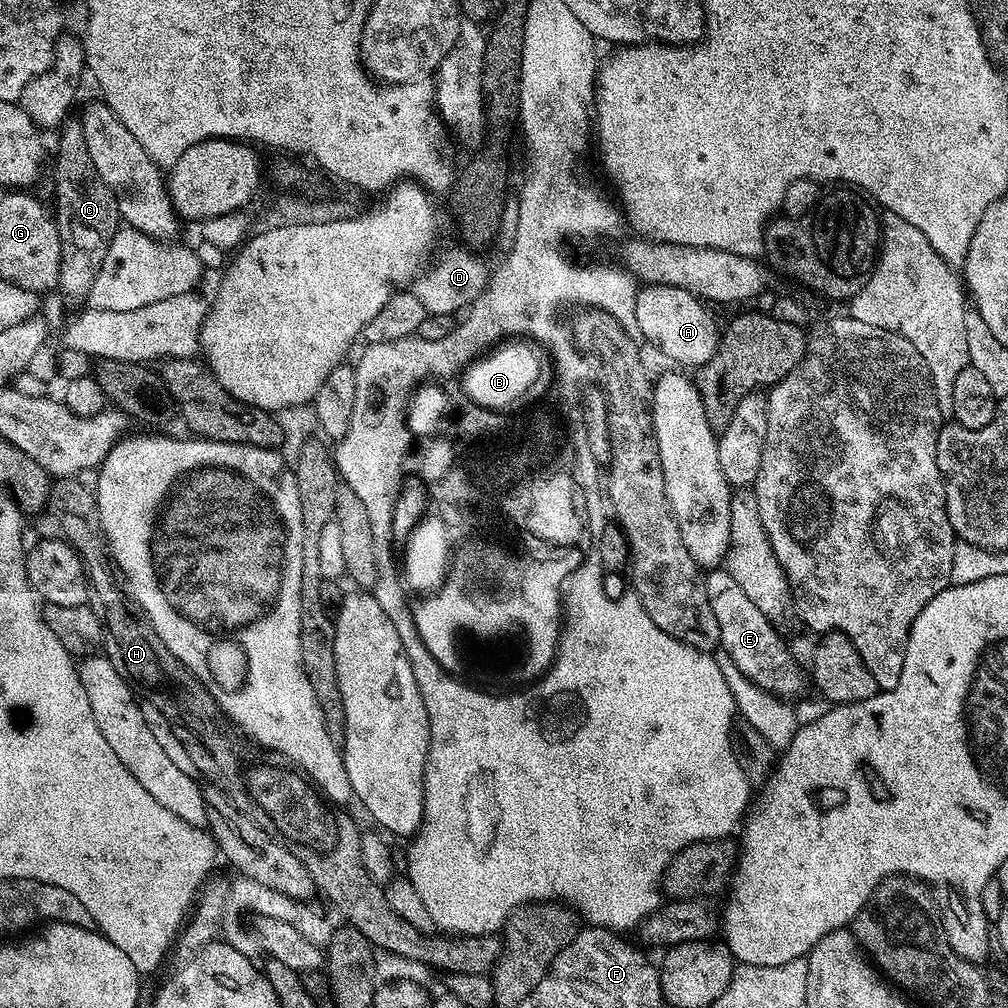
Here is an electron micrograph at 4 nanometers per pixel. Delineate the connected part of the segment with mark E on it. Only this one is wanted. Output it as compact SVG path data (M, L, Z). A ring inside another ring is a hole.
M712 570L705 575L704 585L712 597L714 618L718 618L720 631L720 648L730 654L734 663L752 683L756 683L762 690L770 691L783 698L792 698L804 688L806 676L800 673L794 657L788 653L782 637L776 633L773 621L750 597L734 582L734 578L726 570Z

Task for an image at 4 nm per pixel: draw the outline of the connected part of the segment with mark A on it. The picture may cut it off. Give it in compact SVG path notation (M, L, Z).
M649 284L641 287L637 291L634 301L634 324L640 327L640 332L656 348L661 348L670 359L673 365L684 366L680 364L689 364L692 370L706 363L708 359L715 354L716 349L720 347L721 333L716 332L716 320L707 312L705 301L695 296L692 292L687 292L681 288L675 288L669 284Z

